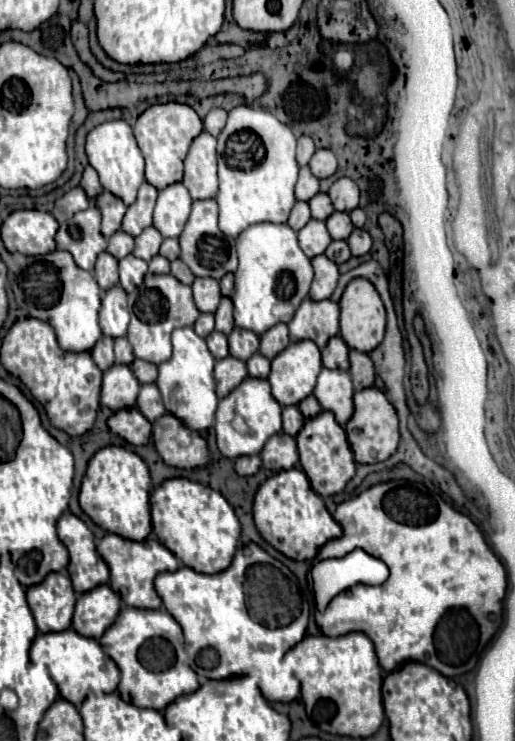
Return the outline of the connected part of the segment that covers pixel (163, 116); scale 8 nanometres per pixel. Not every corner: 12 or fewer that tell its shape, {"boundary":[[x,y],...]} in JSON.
{"boundary":[[182,103],[148,107],[134,125],[146,181],[182,181],[184,157],[204,129]]}

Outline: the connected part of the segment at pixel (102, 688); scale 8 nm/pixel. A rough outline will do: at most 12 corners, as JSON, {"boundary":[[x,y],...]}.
{"boundary":[[72,629],[38,633],[30,659],[46,663],[60,695],[80,707],[114,693],[116,663]]}

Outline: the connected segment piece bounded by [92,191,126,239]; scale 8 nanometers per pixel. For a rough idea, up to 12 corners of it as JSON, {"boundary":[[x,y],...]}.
{"boundary":[[110,191],[92,203],[102,215],[106,239],[120,229],[126,205]]}

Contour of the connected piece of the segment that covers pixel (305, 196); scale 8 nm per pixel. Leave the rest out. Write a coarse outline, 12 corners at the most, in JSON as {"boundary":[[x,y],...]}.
{"boundary":[[300,167],[296,199],[310,201],[320,191],[308,167]]}

